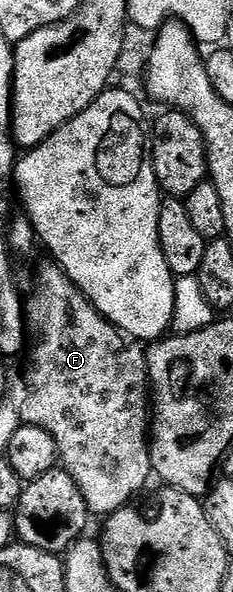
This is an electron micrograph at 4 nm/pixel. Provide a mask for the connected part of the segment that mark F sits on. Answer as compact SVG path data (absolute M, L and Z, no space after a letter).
M47 260L47 263L35 274L35 287L31 295L25 298L25 330L29 335L29 349L27 354L27 371L23 374L23 382L27 385L27 391L19 398L17 405L17 417L20 423L37 428L45 428L49 436L53 436L53 444L57 444L59 453L58 461L62 469L73 476L73 484L81 492L88 511L92 515L100 514L106 516L119 510L122 506L128 505L130 494L135 494L150 478L153 478L151 468L151 447L149 445L149 379L147 376L147 355L142 341L136 340L130 334L125 334L104 318L102 312L95 307L80 290L75 287L73 280L54 261Z

